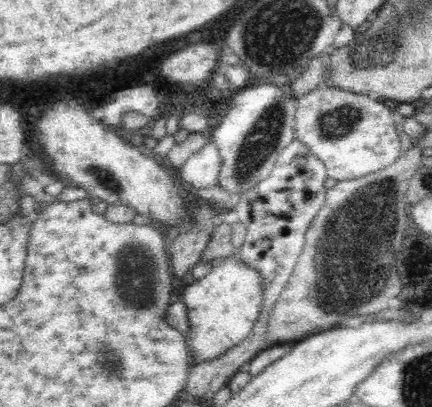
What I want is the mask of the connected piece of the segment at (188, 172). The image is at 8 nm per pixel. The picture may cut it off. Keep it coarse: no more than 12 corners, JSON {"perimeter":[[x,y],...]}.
{"perimeter":[[214,138],[178,168],[194,188],[218,182],[221,159]]}

